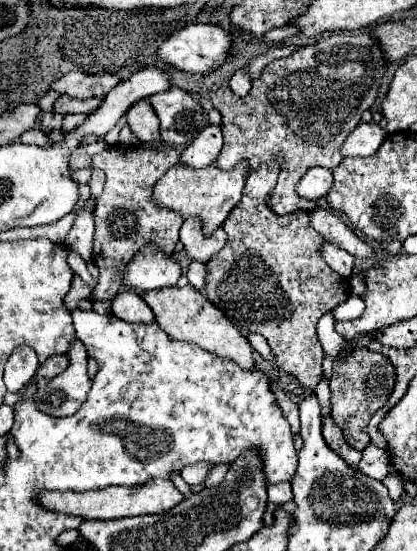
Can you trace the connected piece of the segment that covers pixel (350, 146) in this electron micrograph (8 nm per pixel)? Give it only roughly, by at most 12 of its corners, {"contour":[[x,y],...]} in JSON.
{"contour":[[360,123],[342,145],[342,157],[372,155],[386,131]]}

